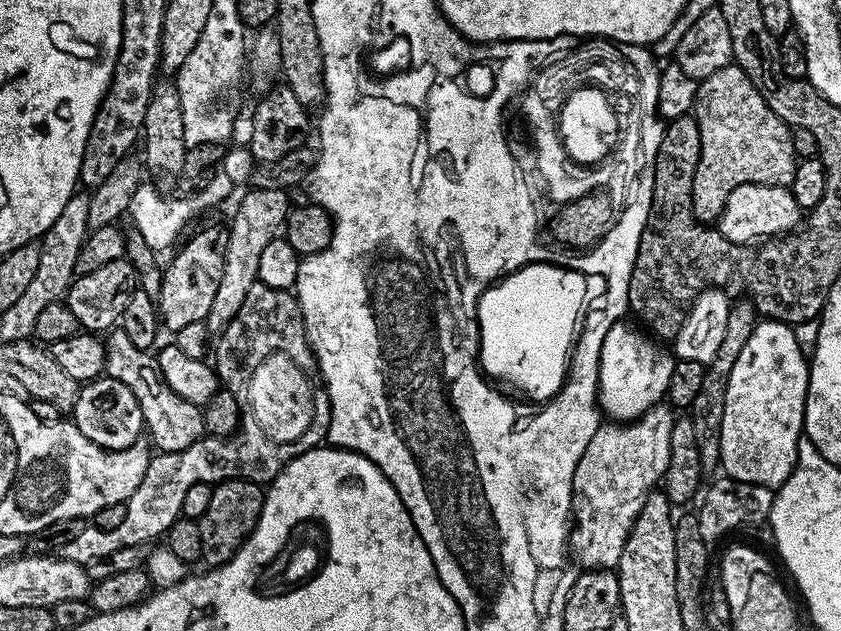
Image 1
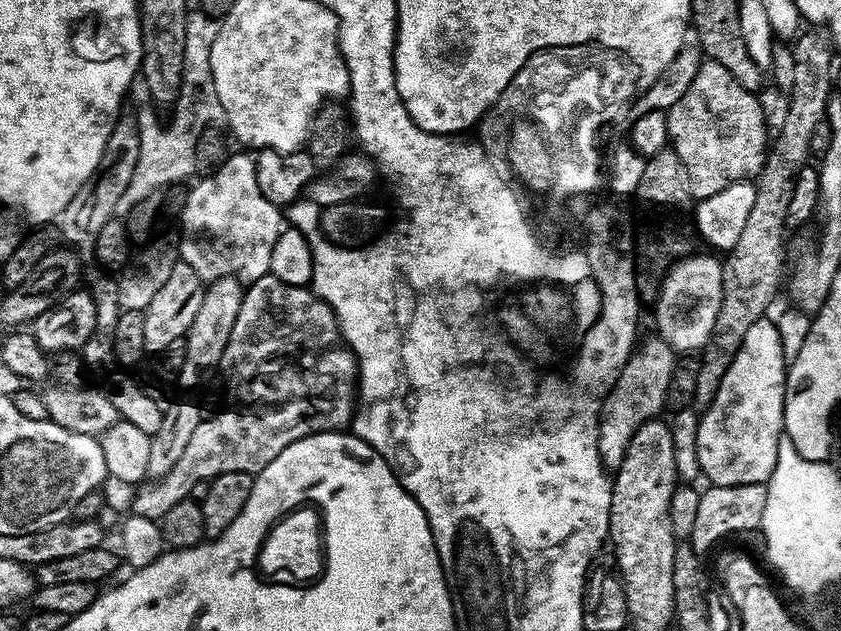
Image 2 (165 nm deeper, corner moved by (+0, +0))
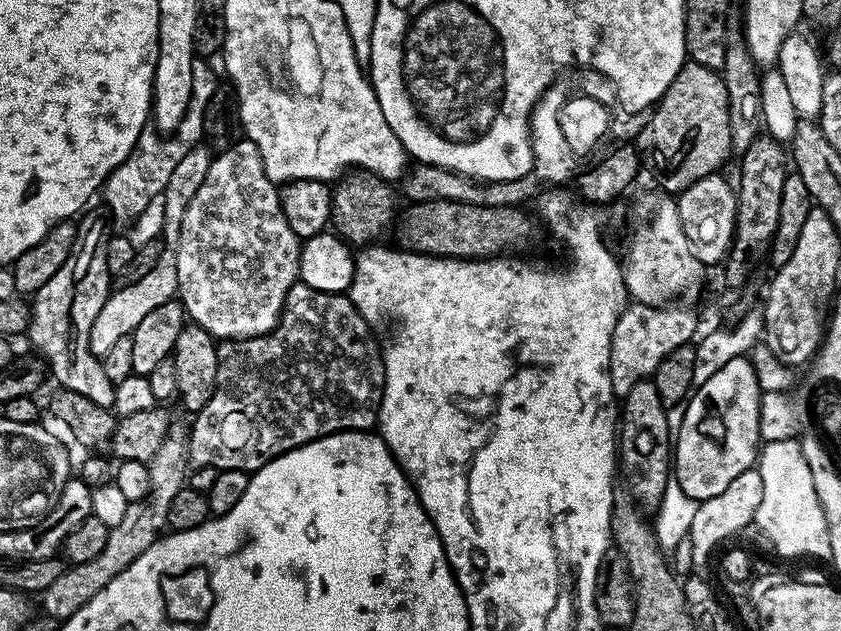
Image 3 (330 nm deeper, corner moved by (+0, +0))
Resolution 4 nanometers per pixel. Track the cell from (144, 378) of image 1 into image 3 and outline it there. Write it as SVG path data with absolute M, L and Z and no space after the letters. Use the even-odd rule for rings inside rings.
M101 215L102 217L83 216L79 217L76 224L74 250L70 250L62 270L58 270L58 274L54 274L54 278L50 278L50 282L46 282L46 286L42 286L34 293L33 300L36 301L31 301L30 304L26 339L45 356L43 359L46 361L47 371L50 373L51 379L53 376L57 380L55 383L59 387L74 390L78 394L82 394L82 398L90 398L90 402L98 402L98 406L111 409L116 394L116 385L110 382L110 378L106 378L104 365L92 352L88 341L90 330L94 326L94 318L98 318L98 310L102 310L102 306L110 295L110 287L108 288L110 277L106 266L105 217L103 215Z

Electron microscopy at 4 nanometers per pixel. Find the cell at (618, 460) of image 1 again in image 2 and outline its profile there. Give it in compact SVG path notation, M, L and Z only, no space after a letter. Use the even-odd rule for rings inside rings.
M652 334L649 340L641 339L637 343L632 355L622 366L614 386L608 391L608 397L600 406L598 454L605 469L620 468L630 440L634 438L640 424L657 419L661 415L660 411L666 408L668 387L672 384L677 361L677 353L659 334Z

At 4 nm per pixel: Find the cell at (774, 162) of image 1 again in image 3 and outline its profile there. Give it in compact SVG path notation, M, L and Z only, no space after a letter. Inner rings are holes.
M685 62L674 74L674 82L670 82L664 97L651 109L649 121L640 128L634 147L640 153L643 167L656 175L659 187L668 194L685 192L698 178L720 172L728 156L733 155L732 123L723 75L715 68Z

